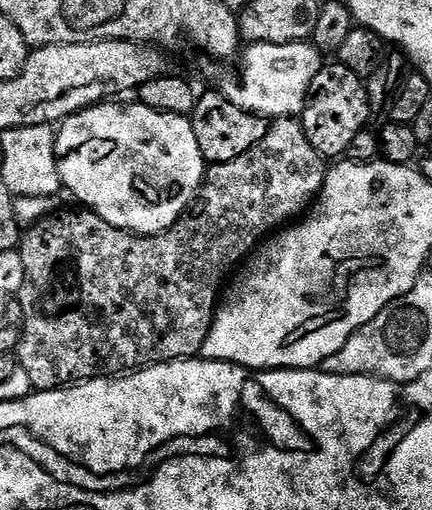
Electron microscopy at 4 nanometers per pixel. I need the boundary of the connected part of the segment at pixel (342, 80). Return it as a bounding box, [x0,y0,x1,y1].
[302,61,369,156]

